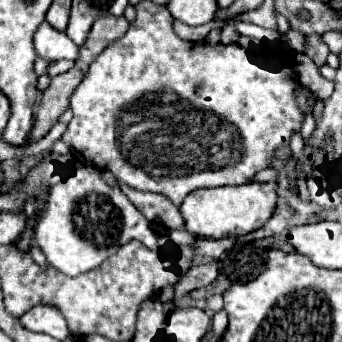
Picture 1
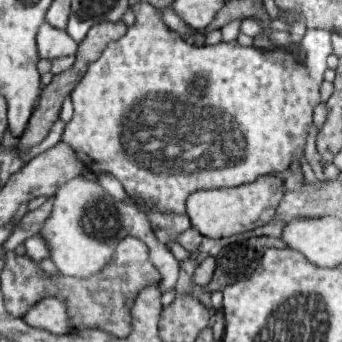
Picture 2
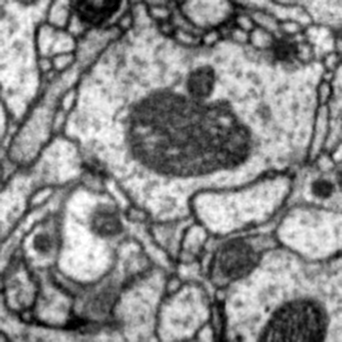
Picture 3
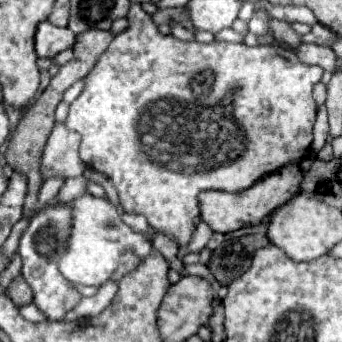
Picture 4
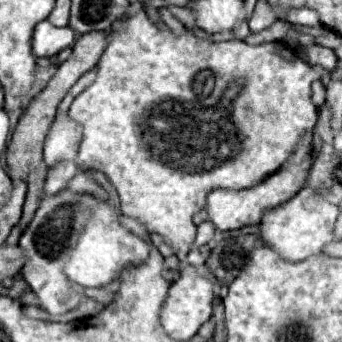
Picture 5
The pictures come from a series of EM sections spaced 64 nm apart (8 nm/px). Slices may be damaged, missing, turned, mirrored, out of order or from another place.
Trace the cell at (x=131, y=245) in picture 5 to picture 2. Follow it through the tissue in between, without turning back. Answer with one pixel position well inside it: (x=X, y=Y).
(x=83, y=232)

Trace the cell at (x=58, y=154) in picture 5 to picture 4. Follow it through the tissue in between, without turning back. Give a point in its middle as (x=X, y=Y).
(x=61, y=158)

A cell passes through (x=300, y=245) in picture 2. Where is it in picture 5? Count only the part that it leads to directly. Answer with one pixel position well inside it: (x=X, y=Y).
(x=302, y=227)

